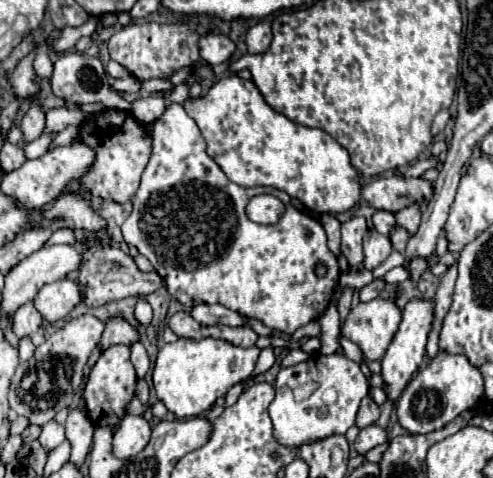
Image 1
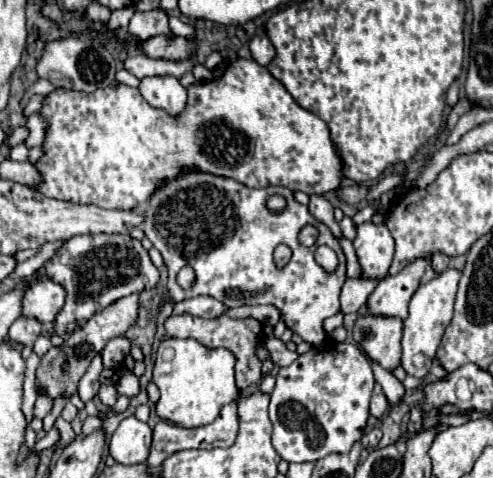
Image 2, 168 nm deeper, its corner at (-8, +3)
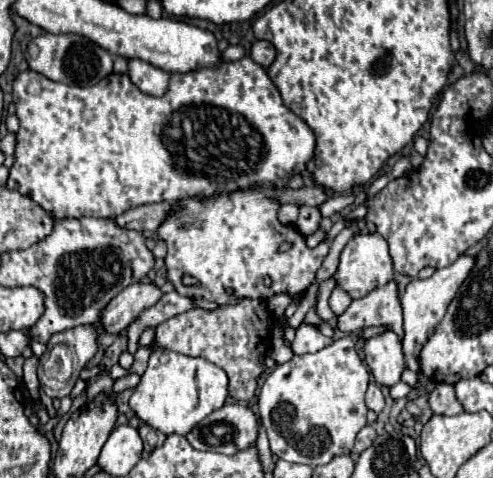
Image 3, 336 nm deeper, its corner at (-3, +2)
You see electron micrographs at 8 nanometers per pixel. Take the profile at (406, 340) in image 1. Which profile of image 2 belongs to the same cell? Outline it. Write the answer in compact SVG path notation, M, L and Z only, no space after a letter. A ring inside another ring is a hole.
M446 269L432 281L420 285L418 291L414 293L414 297L410 299L408 317L404 319L404 337L402 337L402 367L408 375L422 379L430 371L432 359L436 355L436 349L444 335L444 329L448 327L448 323L452 319L452 307L454 307L454 297L456 297L456 289L458 289L458 279L460 279L460 271ZM416 355L422 355L422 361L416 361Z

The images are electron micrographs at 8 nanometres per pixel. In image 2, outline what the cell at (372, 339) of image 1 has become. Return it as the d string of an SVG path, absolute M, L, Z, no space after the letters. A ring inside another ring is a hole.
M372 313L358 315L352 331L354 341L364 349L364 353L378 361L384 369L392 371L400 365L402 349L402 319L398 317L376 317Z

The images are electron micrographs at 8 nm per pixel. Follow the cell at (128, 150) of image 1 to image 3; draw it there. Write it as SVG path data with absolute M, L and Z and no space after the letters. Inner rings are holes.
M243 56L241 60L235 62L221 62L217 68L203 68L199 72L189 72L189 74L171 74L169 88L163 96L149 96L143 94L131 80L129 74L109 74L95 86L67 86L61 82L53 82L45 78L43 74L35 70L25 70L19 72L15 82L13 82L13 102L17 108L17 118L19 118L19 132L17 132L17 142L15 142L15 164L9 170L7 178L7 190L15 190L27 198L31 198L35 204L43 206L47 214L55 220L63 218L81 218L81 216L93 216L93 218L113 218L129 208L151 204L151 202L175 202L183 200L189 196L205 198L205 196L215 196L215 194L227 194L233 190L247 190L247 188L285 188L289 178L293 174L299 174L305 170L307 162L313 158L315 150L315 136L311 128L295 116L289 108L285 108L275 84L269 80L267 72L263 66L255 64L249 56Z

